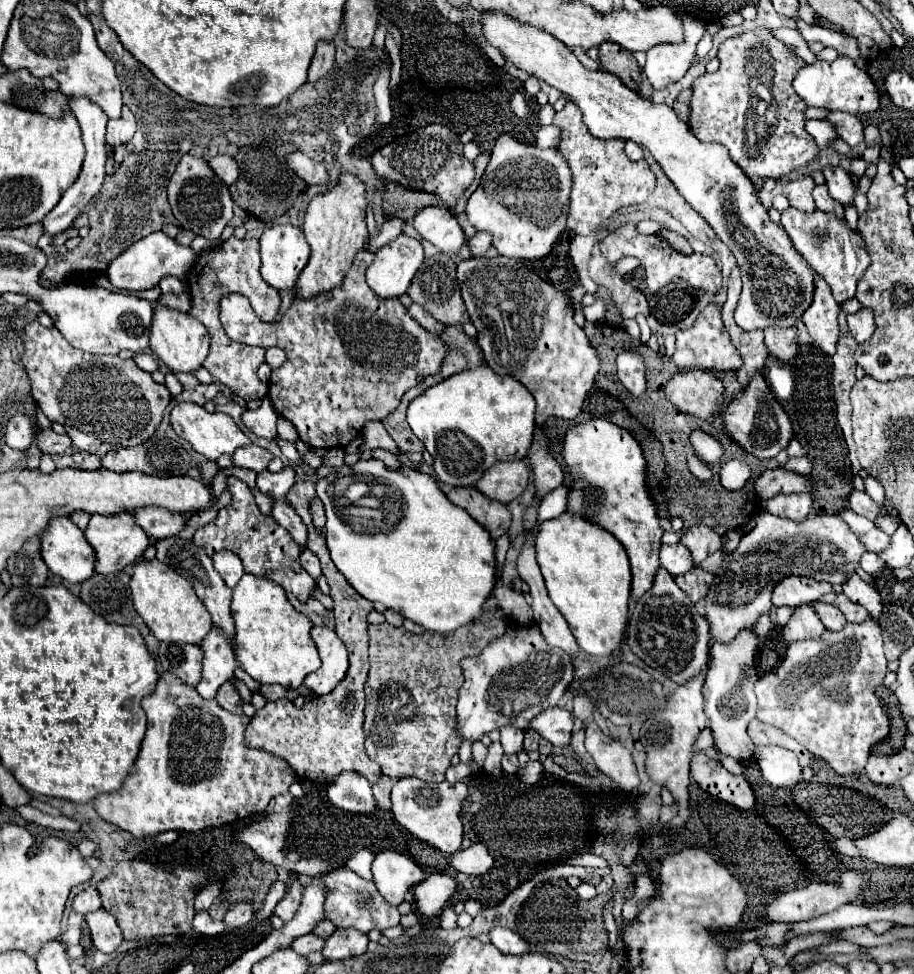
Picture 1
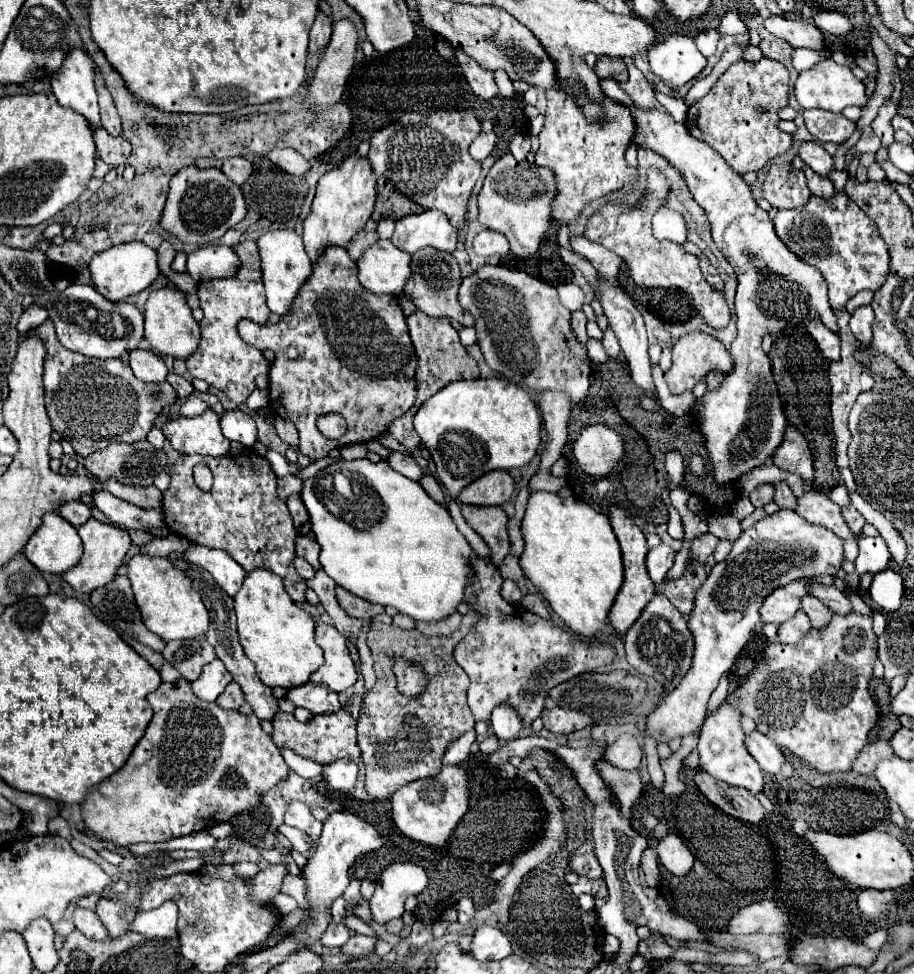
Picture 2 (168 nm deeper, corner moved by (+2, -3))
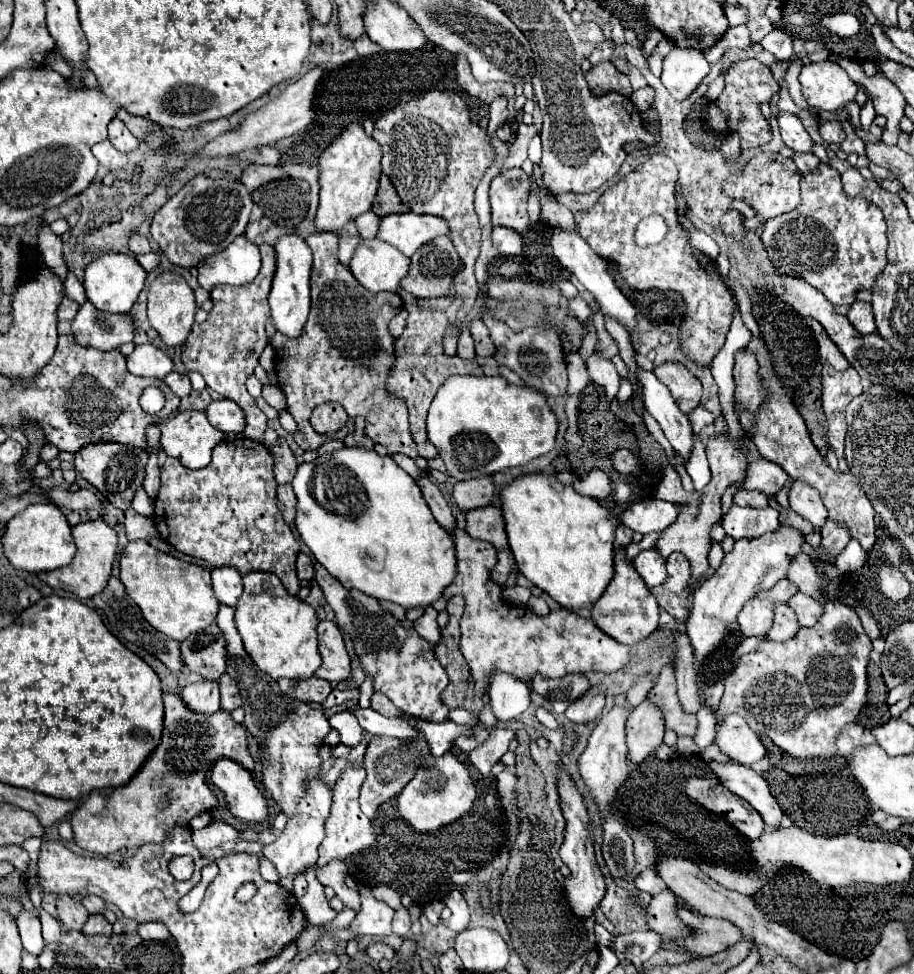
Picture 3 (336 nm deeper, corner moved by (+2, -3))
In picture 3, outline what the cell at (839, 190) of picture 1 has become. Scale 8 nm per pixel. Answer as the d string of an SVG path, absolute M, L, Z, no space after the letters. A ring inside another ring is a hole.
M780 113L778 115L778 125L780 125L780 133L784 143L798 153L812 153L814 149L814 141L808 135L808 131L804 129L804 125L800 123L800 119L792 113Z

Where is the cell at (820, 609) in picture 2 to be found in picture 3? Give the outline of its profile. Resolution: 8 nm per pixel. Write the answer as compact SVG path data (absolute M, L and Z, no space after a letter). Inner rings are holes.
M796 593L796 597L792 597L788 601L788 605L796 611L798 621L802 627L812 627L816 625L816 621L820 619L820 613L824 613L824 605L804 593Z

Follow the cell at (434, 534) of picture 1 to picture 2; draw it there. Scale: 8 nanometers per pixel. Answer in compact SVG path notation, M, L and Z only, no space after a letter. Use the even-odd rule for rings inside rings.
M358 459L356 463L338 461L330 465L330 473L348 473L360 477L360 485L346 477L350 491L342 491L336 485L338 477L328 477L328 467L316 477L302 481L302 501L306 505L312 533L320 545L320 561L324 571L350 593L364 597L370 603L396 607L400 613L414 621L440 621L456 611L456 605L466 601L468 587L468 557L472 547L454 525L446 507L438 505L420 483L400 475L388 463L372 463L370 459Z

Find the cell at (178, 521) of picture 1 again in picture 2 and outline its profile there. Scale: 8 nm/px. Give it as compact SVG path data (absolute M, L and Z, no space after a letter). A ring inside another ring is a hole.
M98 491L92 495L94 507L100 509L112 523L124 527L124 529L152 529L160 527L164 529L164 513L162 509L140 509L136 505L130 505L118 497L114 497L108 491Z

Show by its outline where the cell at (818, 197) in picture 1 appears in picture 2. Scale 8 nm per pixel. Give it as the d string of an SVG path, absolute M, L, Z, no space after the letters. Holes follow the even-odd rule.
M804 165L804 173L806 173L806 179L808 179L808 187L810 187L810 191L812 191L814 195L824 197L824 199L832 197L834 185L832 185L832 181L830 181L828 177L818 175L818 173L816 173L816 171L812 171L808 165Z

